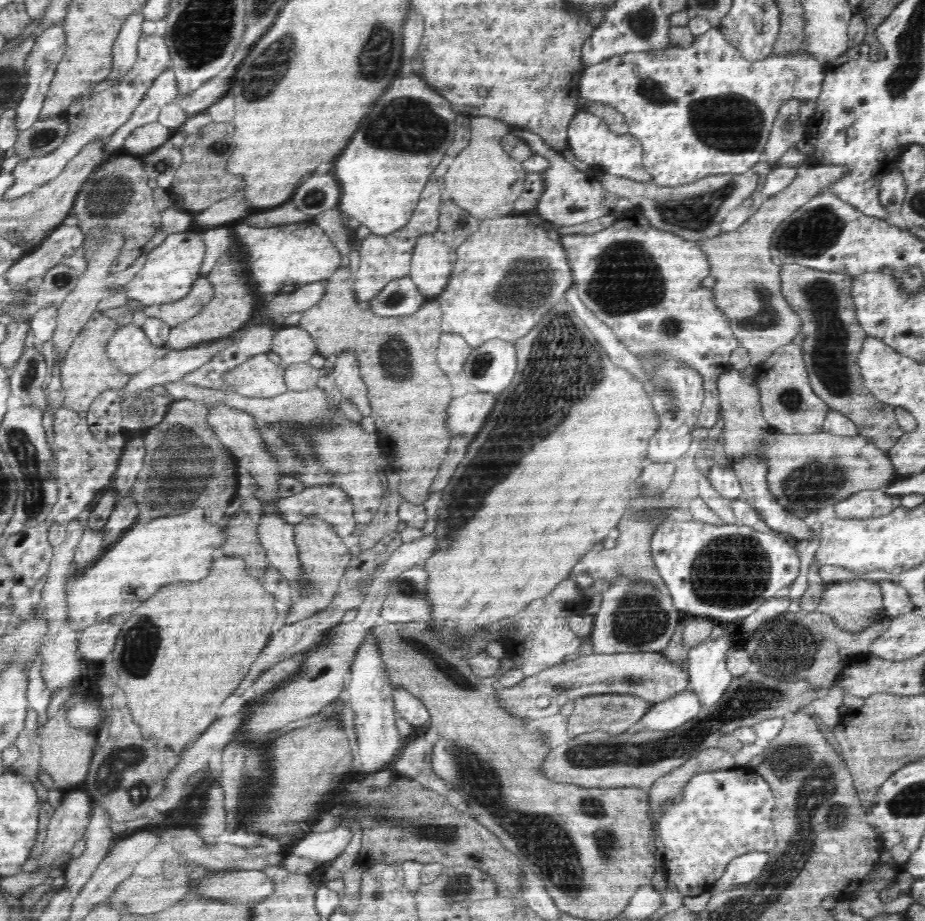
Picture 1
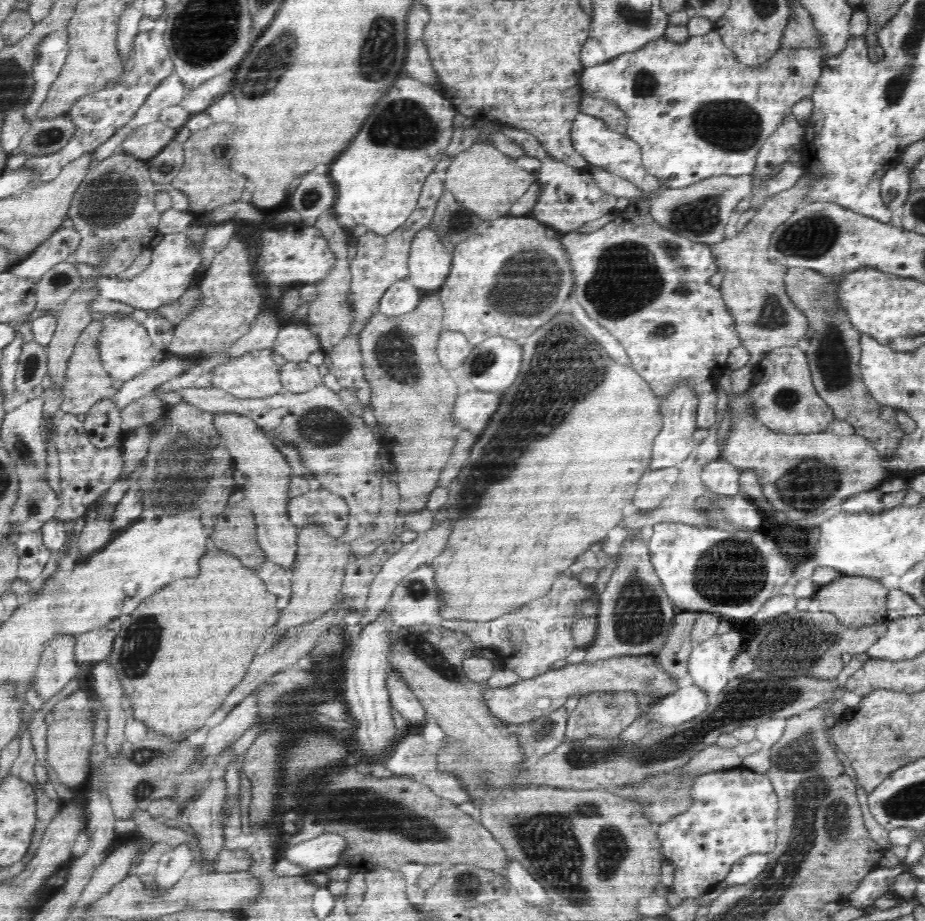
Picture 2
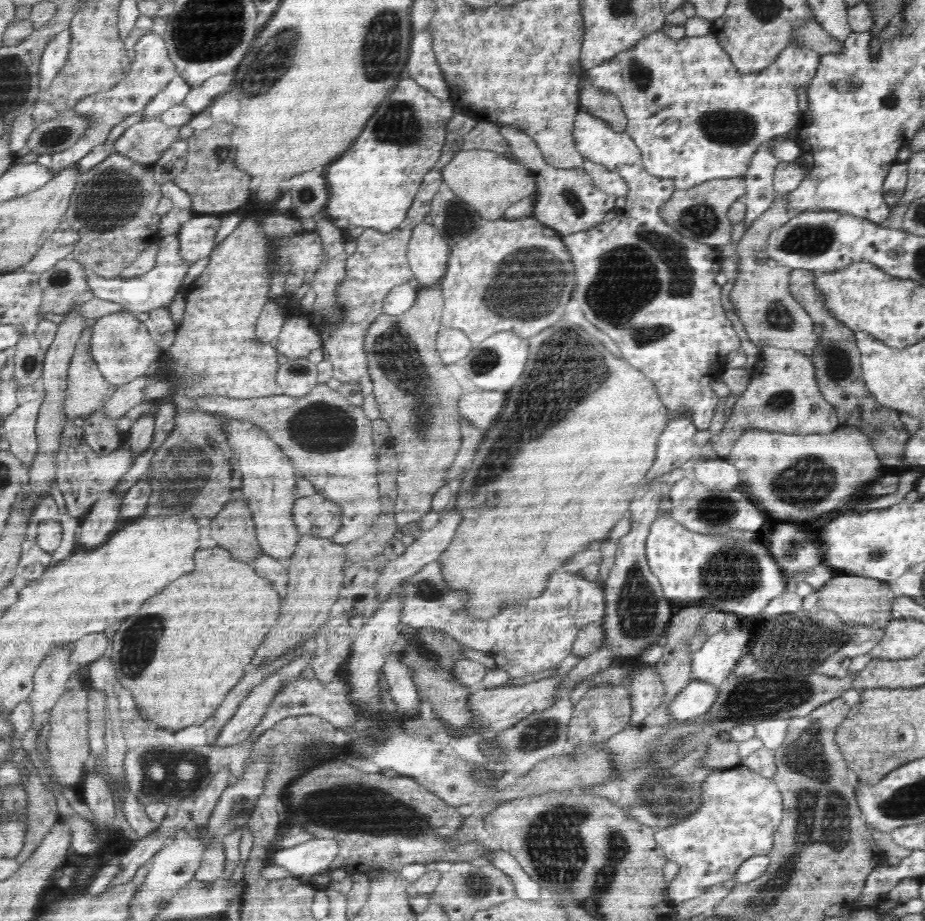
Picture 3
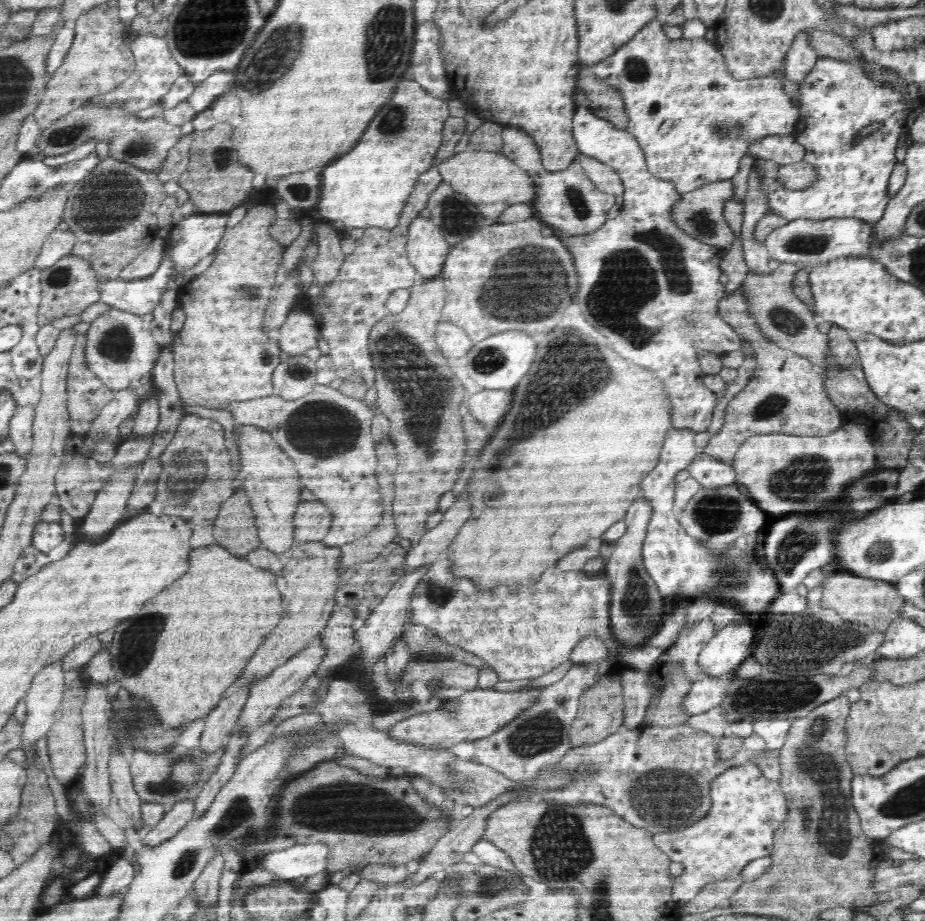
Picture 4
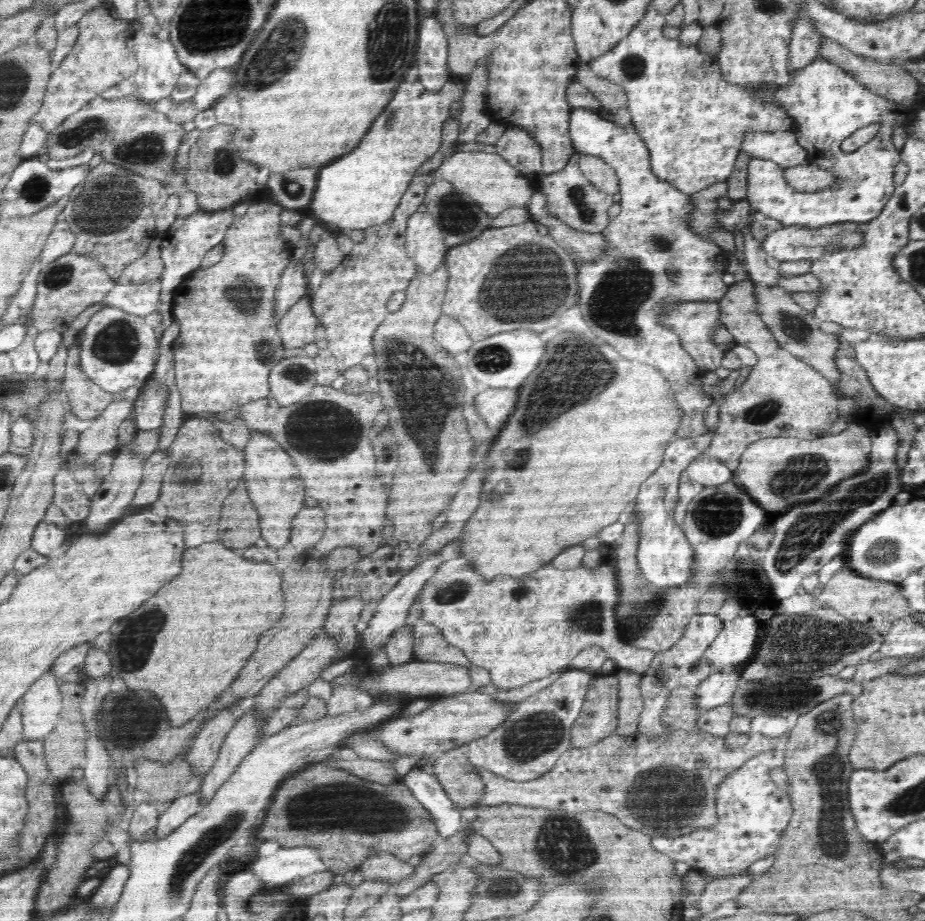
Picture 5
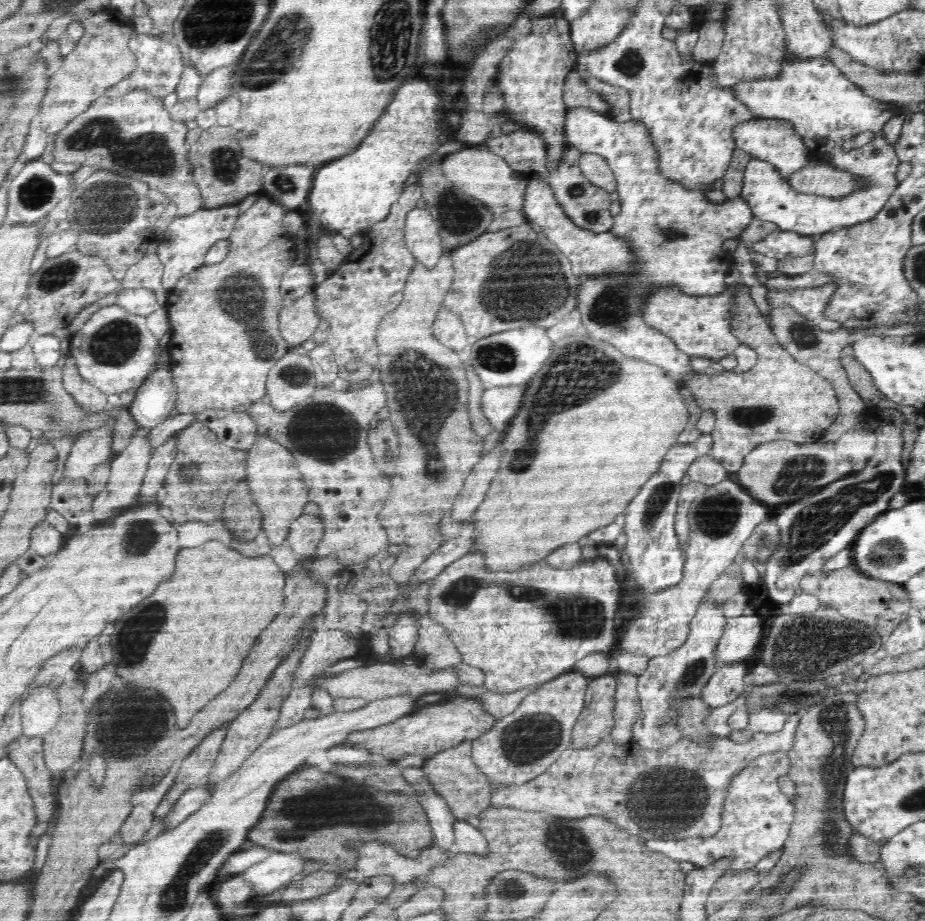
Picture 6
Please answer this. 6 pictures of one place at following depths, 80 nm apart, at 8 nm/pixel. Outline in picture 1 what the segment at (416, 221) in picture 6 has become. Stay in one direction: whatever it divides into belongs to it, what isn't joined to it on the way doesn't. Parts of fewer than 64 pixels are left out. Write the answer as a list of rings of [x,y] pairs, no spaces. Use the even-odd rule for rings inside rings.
[[[421,234],[416,241],[408,276],[428,300],[442,294],[450,281],[450,252],[438,235]]]

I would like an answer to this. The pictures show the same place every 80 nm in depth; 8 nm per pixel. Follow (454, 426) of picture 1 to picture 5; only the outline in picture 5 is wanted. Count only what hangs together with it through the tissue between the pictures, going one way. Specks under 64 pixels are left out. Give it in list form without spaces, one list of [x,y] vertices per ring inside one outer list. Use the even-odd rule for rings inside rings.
[[[490,388],[476,398],[476,408],[492,430],[500,430],[512,416],[516,400],[518,390],[514,388]]]

